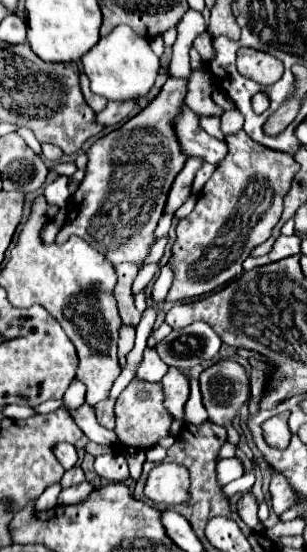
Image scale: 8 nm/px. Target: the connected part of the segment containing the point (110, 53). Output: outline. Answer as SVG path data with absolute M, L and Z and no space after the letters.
M115 27L109 35L99 37L95 47L81 57L81 65L91 81L93 93L103 95L109 101L123 101L145 95L153 87L161 63L159 57L151 51L147 39L141 39L141 35L131 31L131 27Z

